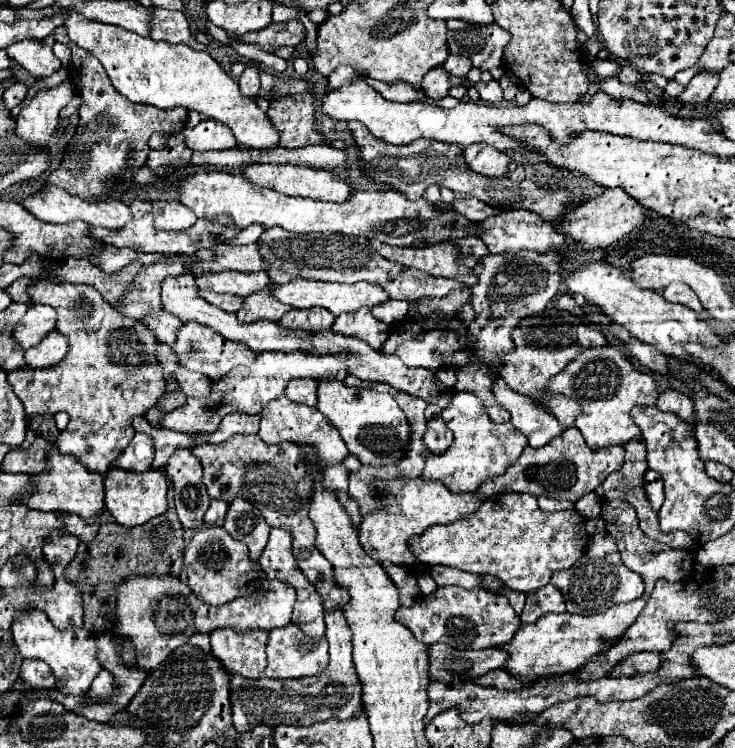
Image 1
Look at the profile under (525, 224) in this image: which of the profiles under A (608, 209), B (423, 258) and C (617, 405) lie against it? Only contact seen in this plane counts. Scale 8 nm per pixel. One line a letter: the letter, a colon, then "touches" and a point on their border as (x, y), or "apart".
A: touches (561, 233)
B: touches (483, 242)
C: apart

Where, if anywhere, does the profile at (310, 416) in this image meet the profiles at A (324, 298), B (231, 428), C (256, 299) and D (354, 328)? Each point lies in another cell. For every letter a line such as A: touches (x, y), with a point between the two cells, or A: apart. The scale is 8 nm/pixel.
A: apart
B: touches (259, 423)
C: apart
D: apart

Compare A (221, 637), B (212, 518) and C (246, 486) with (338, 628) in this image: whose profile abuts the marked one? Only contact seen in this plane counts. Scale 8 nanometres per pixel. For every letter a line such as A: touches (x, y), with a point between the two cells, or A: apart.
A: touches (241, 674)
B: apart
C: touches (334, 610)

